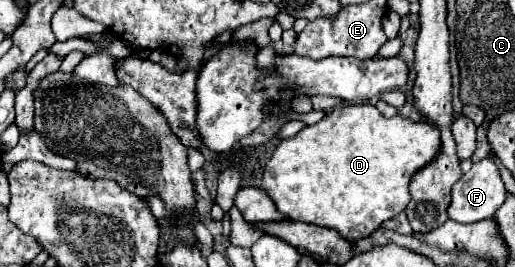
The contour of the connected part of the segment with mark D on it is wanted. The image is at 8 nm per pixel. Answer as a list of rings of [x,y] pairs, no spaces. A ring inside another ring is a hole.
[[[346,105],[342,109],[334,109],[330,113],[326,113],[316,125],[308,125],[304,127],[296,137],[284,139],[272,159],[268,161],[266,169],[264,169],[264,177],[262,177],[262,189],[274,199],[276,207],[280,209],[280,213],[288,215],[292,221],[302,221],[302,223],[312,223],[312,225],[320,225],[320,227],[330,227],[330,229],[338,229],[340,233],[344,233],[344,237],[348,239],[364,239],[368,235],[372,235],[376,229],[380,229],[380,225],[392,217],[396,217],[398,213],[402,213],[406,209],[406,205],[410,203],[410,179],[416,171],[420,171],[422,167],[426,167],[428,163],[432,163],[438,153],[440,153],[440,129],[436,125],[430,125],[430,121],[412,121],[406,119],[402,115],[394,115],[392,119],[386,119],[378,113],[378,109],[374,105]]]

